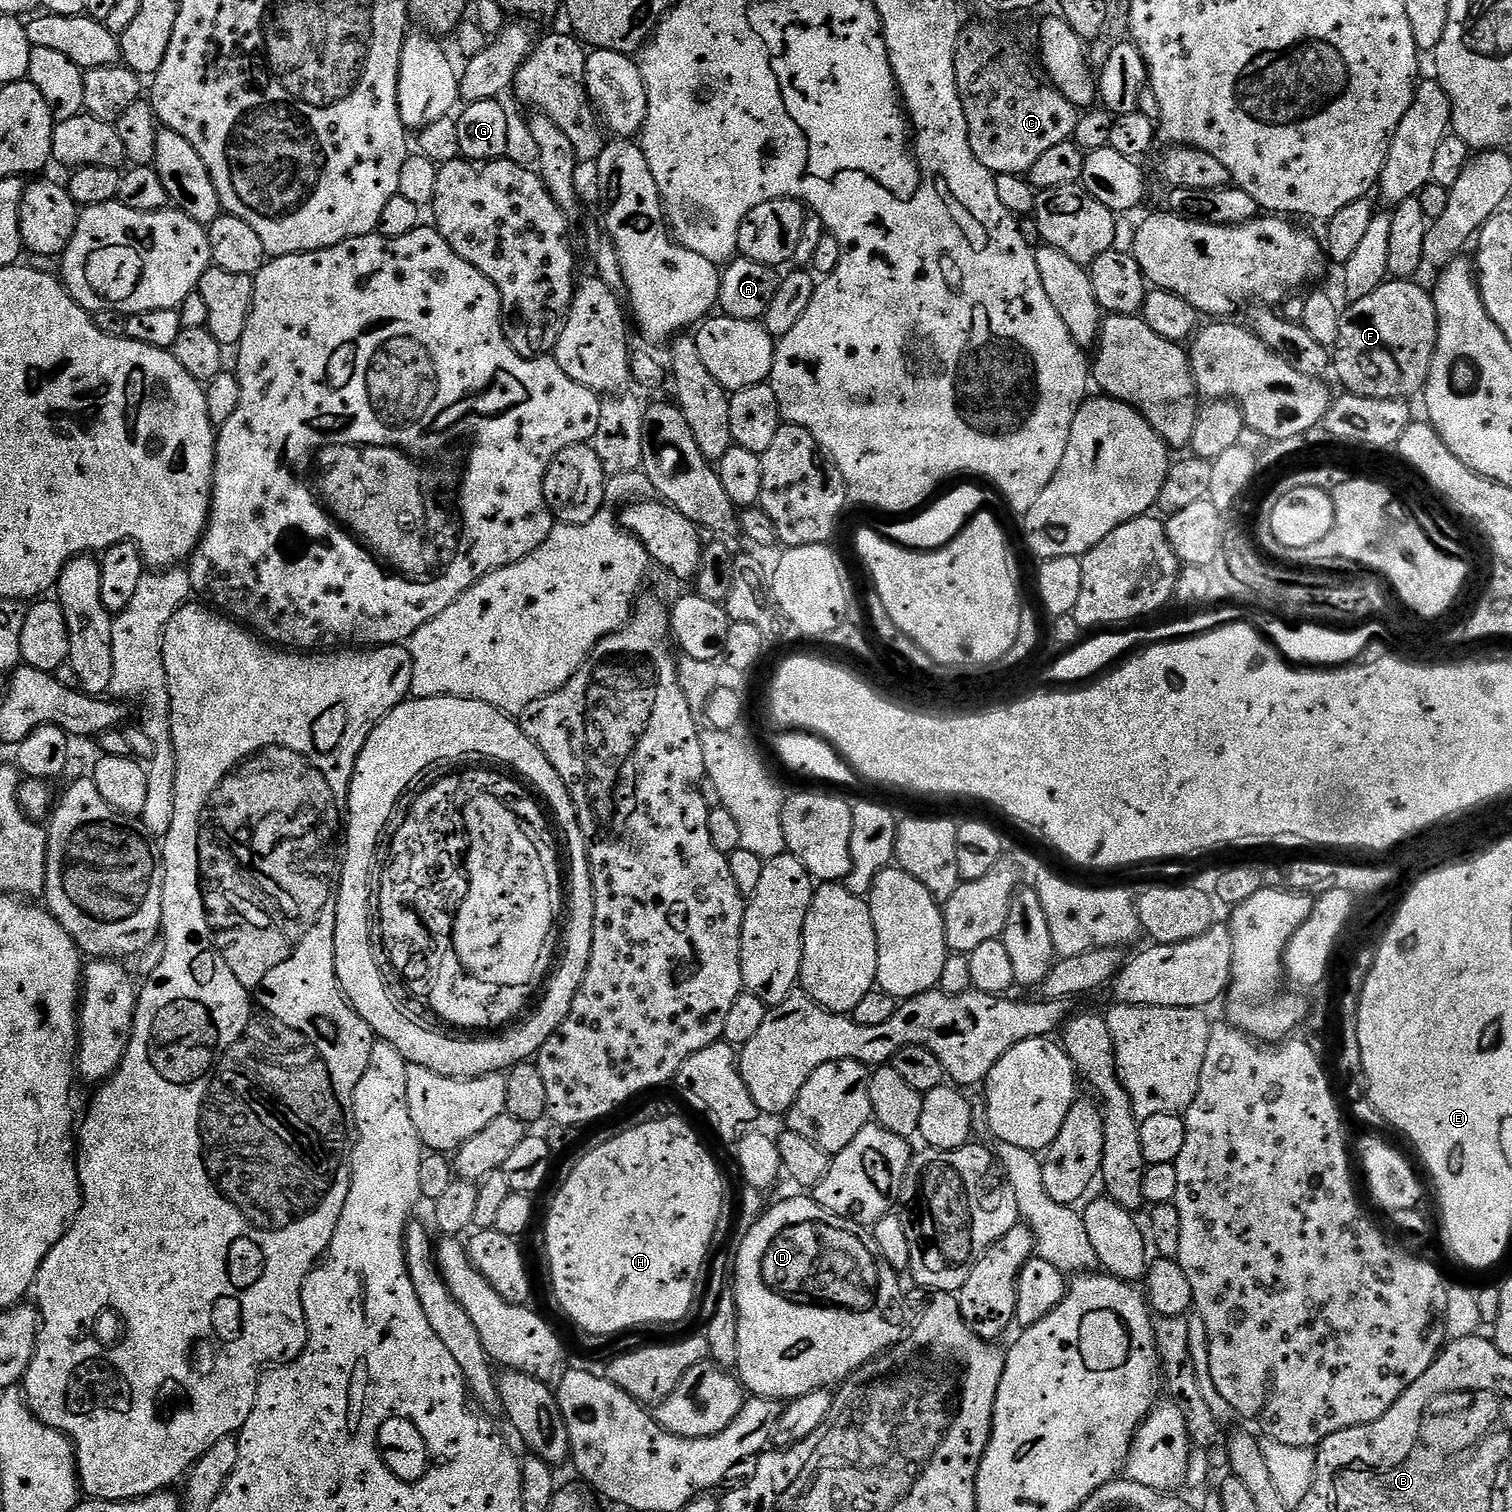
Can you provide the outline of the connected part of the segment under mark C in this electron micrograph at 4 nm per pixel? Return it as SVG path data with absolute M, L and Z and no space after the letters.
M965 23L956 39L954 74L962 110L966 114L970 150L974 150L974 158L978 158L978 162L996 176L1024 176L1034 162L1046 154L1046 150L1072 140L1076 129L1078 109L1051 82L1038 74L1037 65L1033 64L1028 61L1028 52L1020 45L1019 38L1000 24Z

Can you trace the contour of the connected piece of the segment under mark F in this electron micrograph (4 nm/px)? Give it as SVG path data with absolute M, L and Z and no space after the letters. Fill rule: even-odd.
M1388 278L1366 298L1349 303L1341 311L1338 342L1331 349L1330 360L1334 365L1334 376L1336 372L1337 378L1348 387L1345 389L1351 395L1379 400L1403 400L1411 397L1411 392L1419 393L1423 389L1436 349L1438 318L1431 291L1416 282L1412 278Z

